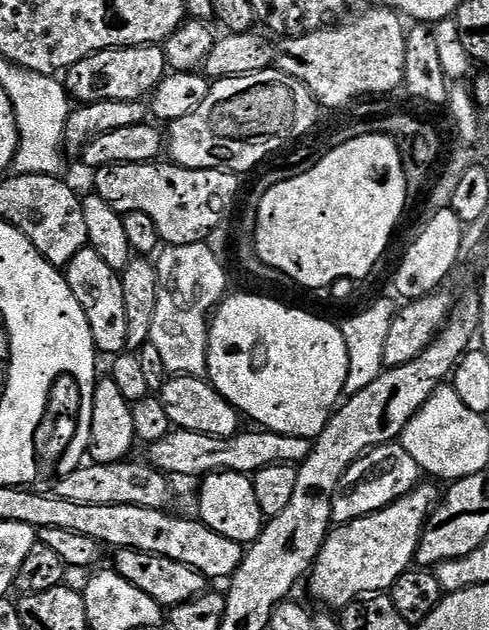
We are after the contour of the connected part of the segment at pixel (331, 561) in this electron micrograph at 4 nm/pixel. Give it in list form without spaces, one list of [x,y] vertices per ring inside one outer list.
[[[422,481],[410,495],[396,499],[391,505],[367,517],[334,526],[307,576],[310,593],[326,603],[329,606],[326,608],[344,609],[358,599],[388,592],[401,574],[414,566],[425,522],[443,498],[442,488],[436,486],[440,487],[436,482]]]

